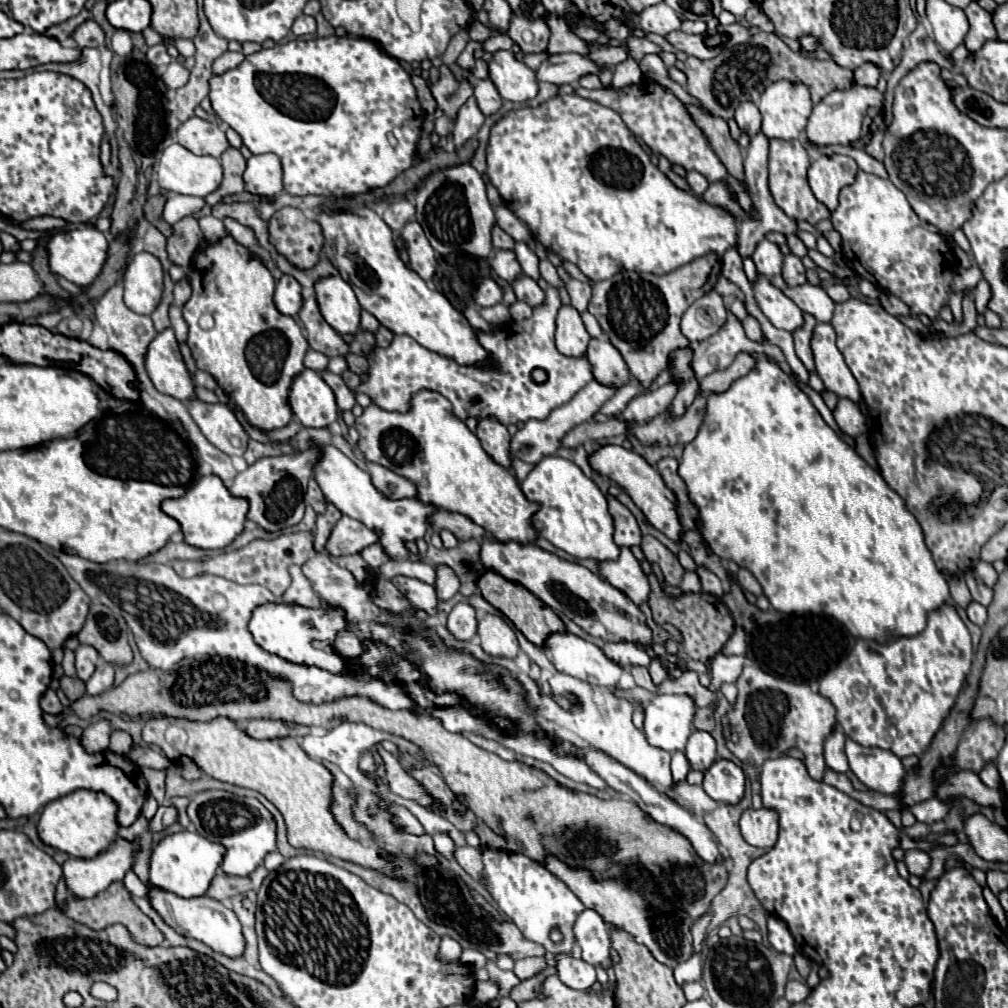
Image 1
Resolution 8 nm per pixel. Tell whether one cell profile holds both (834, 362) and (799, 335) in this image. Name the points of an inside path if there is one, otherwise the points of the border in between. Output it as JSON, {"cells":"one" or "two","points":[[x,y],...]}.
{"cells":"two","points":[[815,371],[814,357],[812,356],[810,340],[812,337],[812,332],[814,331],[814,326],[816,326],[817,322]]}

